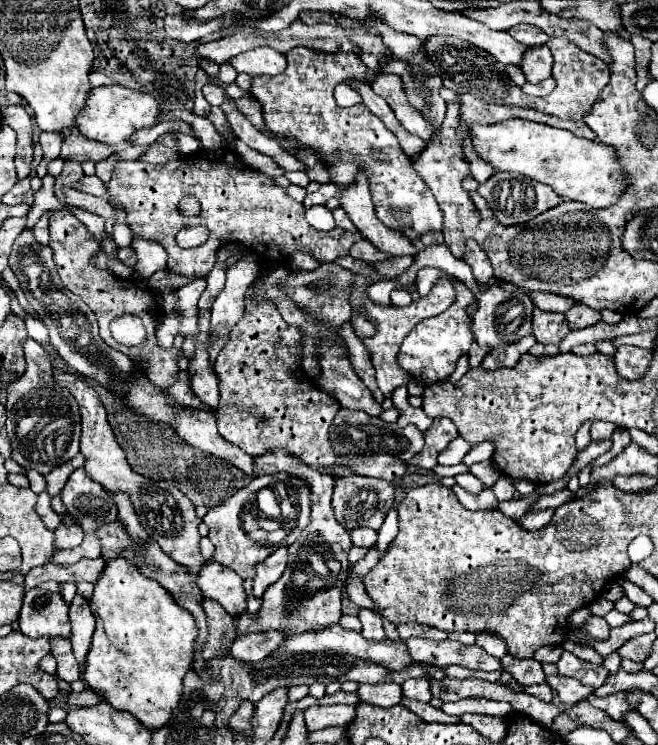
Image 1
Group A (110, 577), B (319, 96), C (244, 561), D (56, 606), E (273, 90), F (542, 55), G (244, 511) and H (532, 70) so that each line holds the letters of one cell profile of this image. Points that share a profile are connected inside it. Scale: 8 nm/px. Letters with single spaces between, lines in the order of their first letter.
A
B E
C G
D
F H

